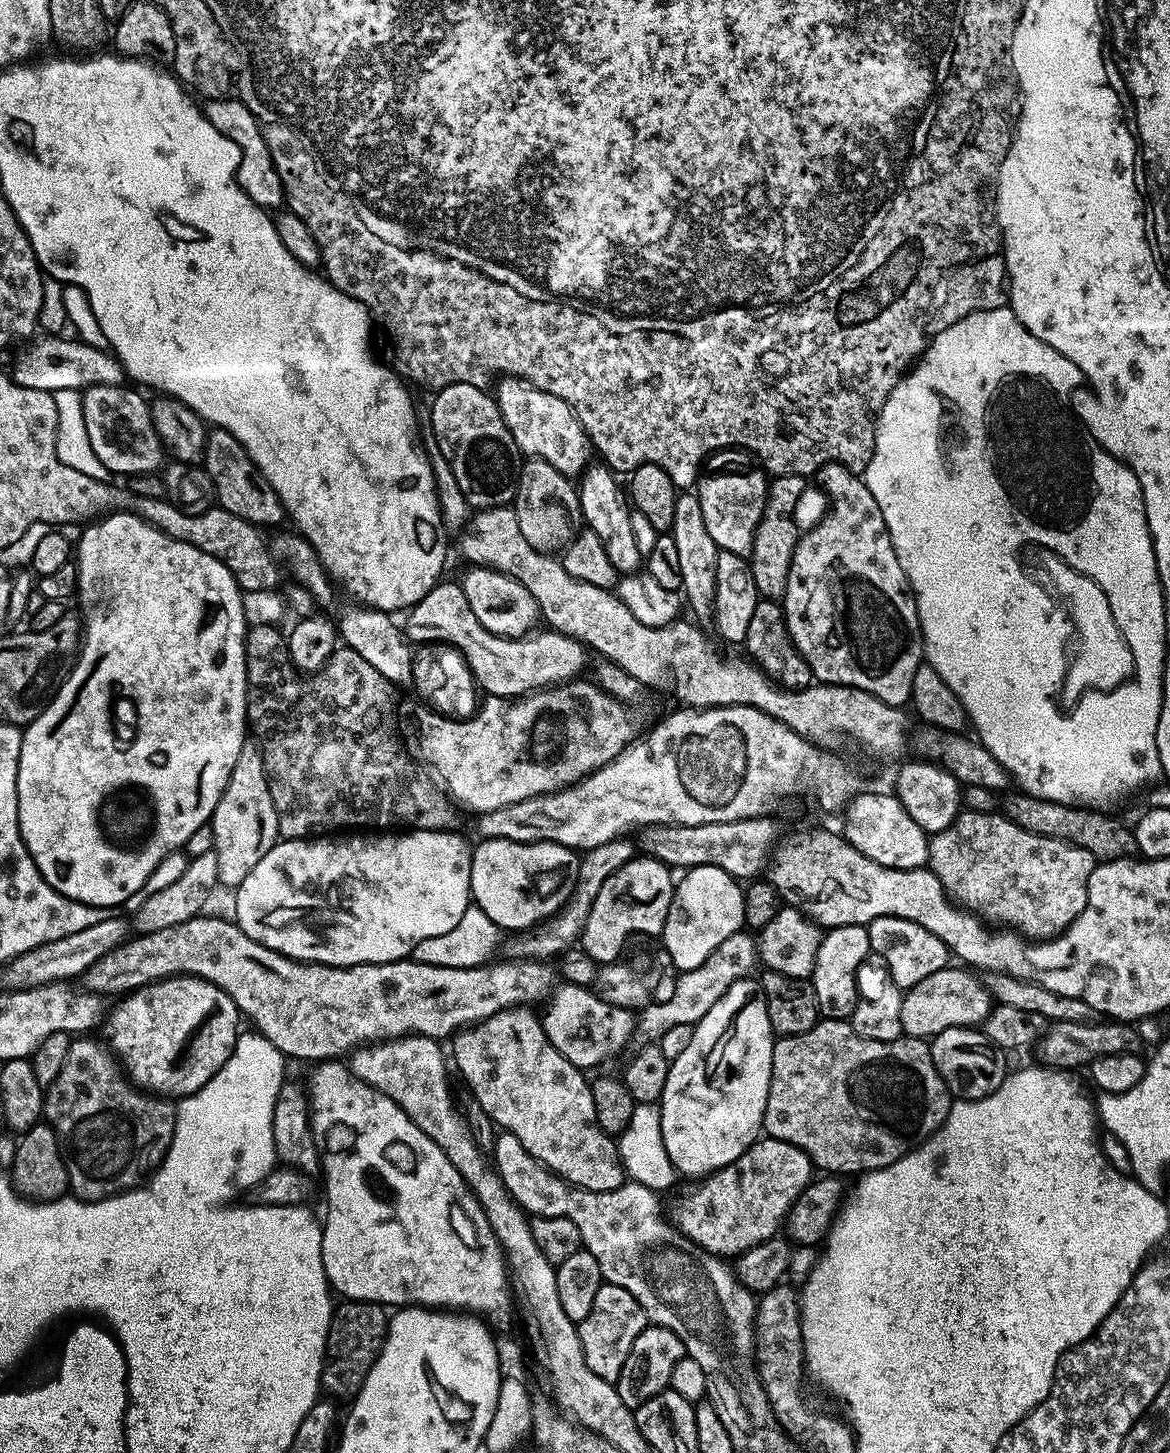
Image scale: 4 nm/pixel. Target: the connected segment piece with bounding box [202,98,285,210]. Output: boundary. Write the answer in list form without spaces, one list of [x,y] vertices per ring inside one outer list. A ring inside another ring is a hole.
[[[227,98],[209,99],[203,105],[202,111],[210,122],[210,126],[214,126],[214,130],[226,134],[226,138],[230,138],[240,147],[240,159],[234,168],[234,175],[240,189],[259,208],[279,209],[285,203],[284,187],[278,178],[278,170],[274,166],[272,155],[264,141],[264,135],[260,132],[260,121],[256,119],[256,115],[240,100]]]

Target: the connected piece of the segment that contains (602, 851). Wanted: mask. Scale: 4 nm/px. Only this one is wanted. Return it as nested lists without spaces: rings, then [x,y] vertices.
[[[628,838],[602,842],[602,846],[587,849],[579,857],[580,865],[576,875],[576,885],[572,888],[570,898],[566,898],[566,902],[561,908],[547,920],[535,924],[533,928],[525,928],[509,935],[512,937],[509,940],[507,937],[502,944],[502,952],[503,950],[505,952],[503,955],[514,960],[548,962],[551,961],[551,956],[559,957],[561,953],[573,947],[584,932],[586,918],[590,918],[590,906],[594,906],[594,898],[598,898],[598,890],[602,890],[602,882],[606,882],[606,878],[610,878],[610,874],[614,874],[614,870],[626,866],[626,862],[633,860],[637,852],[637,845],[631,839],[628,841]]]

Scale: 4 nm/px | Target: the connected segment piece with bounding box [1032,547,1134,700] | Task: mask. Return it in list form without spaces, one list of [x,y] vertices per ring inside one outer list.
[[[1037,547],[1035,551],[1036,553],[1032,556],[1032,564],[1036,568],[1033,569],[1039,575],[1052,580],[1052,584],[1056,584],[1056,588],[1060,588],[1060,592],[1064,592],[1064,600],[1068,600],[1068,604],[1072,604],[1072,616],[1076,616],[1076,624],[1080,624],[1080,632],[1084,632],[1084,652],[1080,652],[1080,660],[1076,660],[1076,668],[1072,668],[1072,676],[1068,676],[1068,692],[1064,692],[1064,696],[1068,696],[1068,700],[1072,700],[1072,696],[1078,696],[1076,692],[1081,696],[1084,695],[1080,688],[1085,692],[1110,692],[1119,684],[1128,683],[1134,675],[1132,648],[1126,646],[1126,642],[1114,622],[1114,614],[1110,610],[1110,602],[1106,602],[1104,591],[1089,576],[1071,568],[1066,561],[1060,559],[1050,549]]]

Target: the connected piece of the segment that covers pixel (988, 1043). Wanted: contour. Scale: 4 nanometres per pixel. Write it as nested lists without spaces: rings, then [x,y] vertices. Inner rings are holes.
[[[979,1027],[951,1028],[942,1030],[942,1034],[931,1037],[930,1047],[934,1066],[946,1082],[948,1091],[953,1097],[962,1100],[977,1100],[986,1098],[986,1094],[994,1094],[998,1086],[1008,1076],[1010,1065],[1006,1057],[1005,1049],[998,1047],[987,1034]]]

